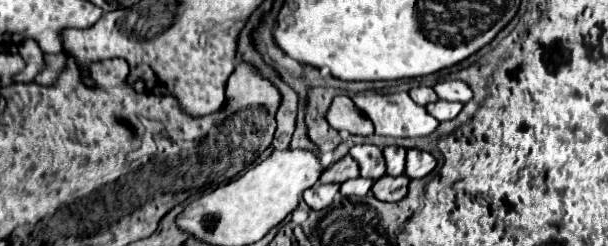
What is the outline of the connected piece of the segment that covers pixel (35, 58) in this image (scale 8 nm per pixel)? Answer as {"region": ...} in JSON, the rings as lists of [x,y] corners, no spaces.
{"region":[[[25,40],[21,46],[19,46],[19,54],[25,58],[27,62],[27,68],[21,72],[21,78],[23,80],[33,80],[37,70],[41,68],[43,64],[43,52],[39,50],[37,42],[35,40]]]}

